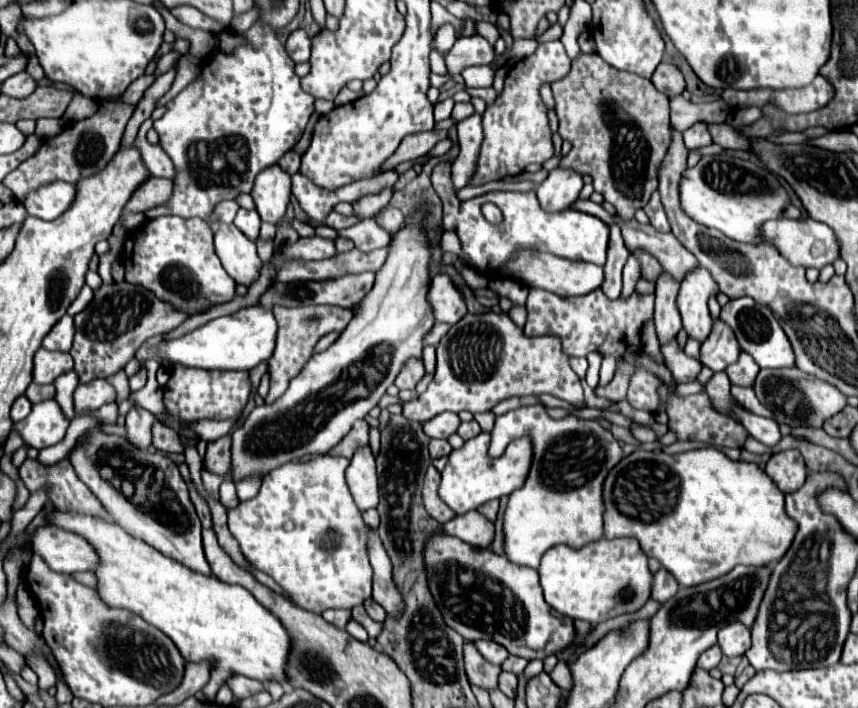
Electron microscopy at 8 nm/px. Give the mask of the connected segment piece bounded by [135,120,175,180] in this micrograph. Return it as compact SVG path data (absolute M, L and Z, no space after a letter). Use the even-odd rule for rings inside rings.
M147 120L145 124L141 124L135 144L139 146L139 150L143 154L143 162L145 162L145 166L149 168L149 172L153 176L173 180L175 178L175 166L173 166L173 162L167 158L167 154L165 154L165 150L161 146L151 146L147 142L147 138L145 138L147 136L147 130L151 128L151 122L153 120Z

